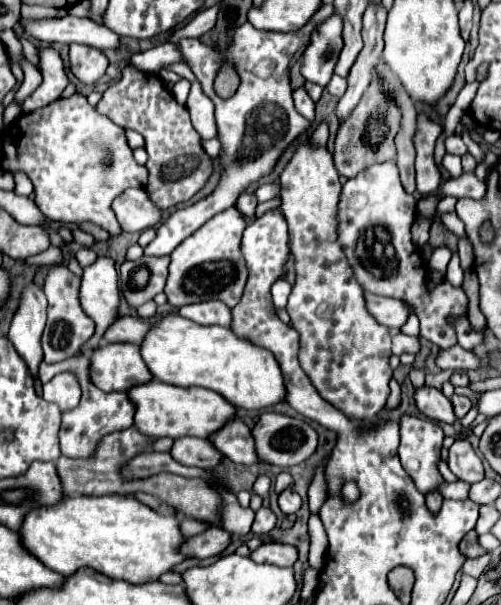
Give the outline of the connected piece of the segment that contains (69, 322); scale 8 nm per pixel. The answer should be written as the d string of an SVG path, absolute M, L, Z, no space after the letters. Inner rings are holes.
M66 264L48 266L44 280L44 292L48 298L48 320L42 334L42 352L48 364L76 356L80 346L94 334L94 322L80 308L78 288L80 288L80 276L70 272Z

